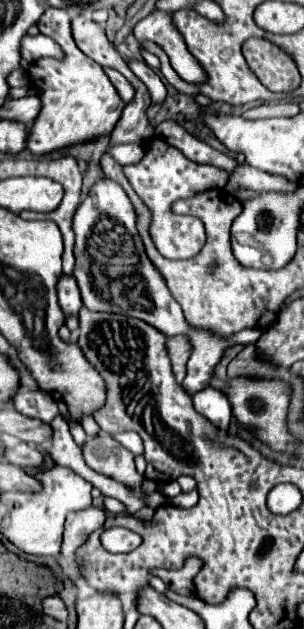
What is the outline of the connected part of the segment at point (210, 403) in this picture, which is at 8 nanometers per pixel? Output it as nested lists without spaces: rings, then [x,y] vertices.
[[[203,388],[203,390],[195,392],[191,398],[193,398],[195,412],[199,412],[203,418],[207,418],[219,432],[229,430],[231,406],[223,392],[215,390],[215,388]]]

